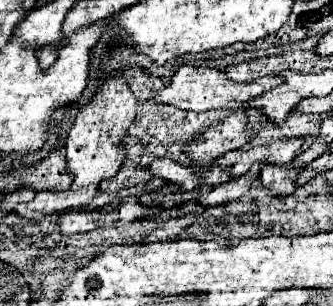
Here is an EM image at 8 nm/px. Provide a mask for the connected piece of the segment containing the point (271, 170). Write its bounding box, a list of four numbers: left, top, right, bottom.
[260,164,300,194]

